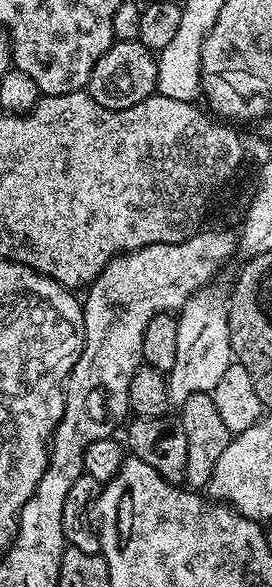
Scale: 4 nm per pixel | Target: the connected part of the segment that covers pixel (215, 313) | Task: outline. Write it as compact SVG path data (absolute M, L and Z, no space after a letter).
M203 289L193 294L191 299L184 304L178 313L178 351L174 358L174 367L167 373L168 378L168 404L178 407L190 395L195 393L211 393L214 387L218 387L218 379L226 372L226 367L234 364L232 344L230 343L230 327L227 302L220 297L214 289Z

